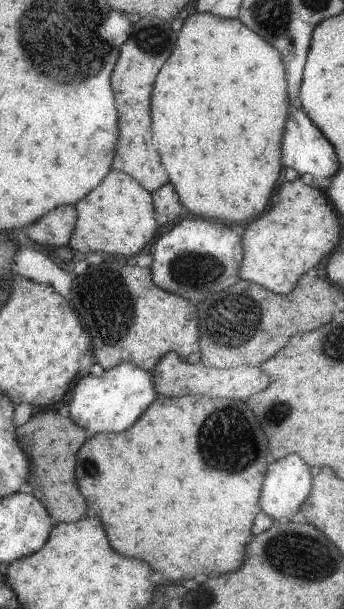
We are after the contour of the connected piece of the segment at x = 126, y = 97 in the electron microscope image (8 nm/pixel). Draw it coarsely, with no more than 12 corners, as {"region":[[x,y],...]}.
{"region":[[145,17],[113,86],[121,144],[113,168],[149,192],[169,182],[151,130],[155,80],[180,33]]}

